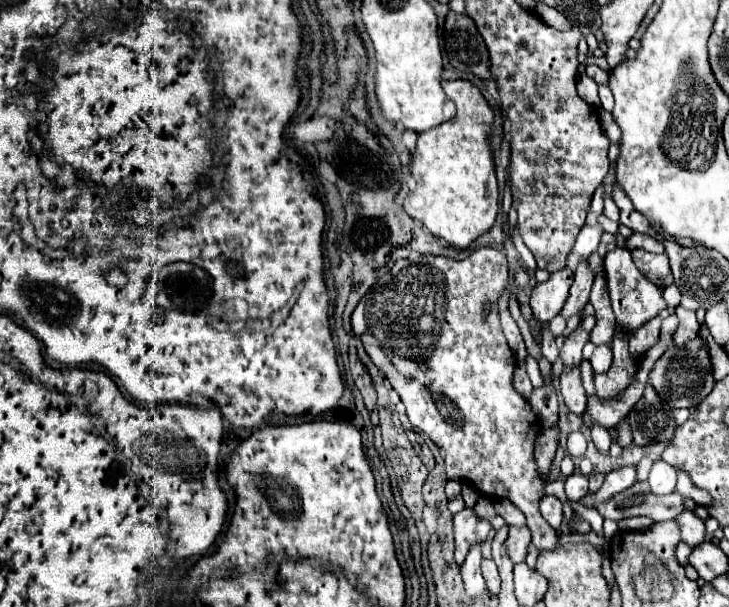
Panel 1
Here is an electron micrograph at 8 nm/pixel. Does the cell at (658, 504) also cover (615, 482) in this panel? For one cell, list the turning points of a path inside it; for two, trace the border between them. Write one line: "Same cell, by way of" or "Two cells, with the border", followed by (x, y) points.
Two cells, with the border (597, 508), (597, 506), (608, 502), (618, 493), (623, 493), (637, 482)

